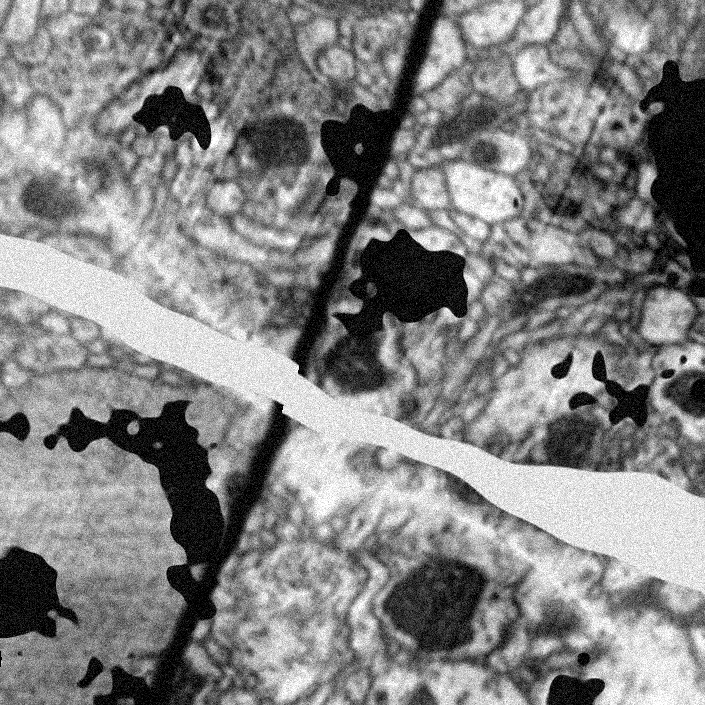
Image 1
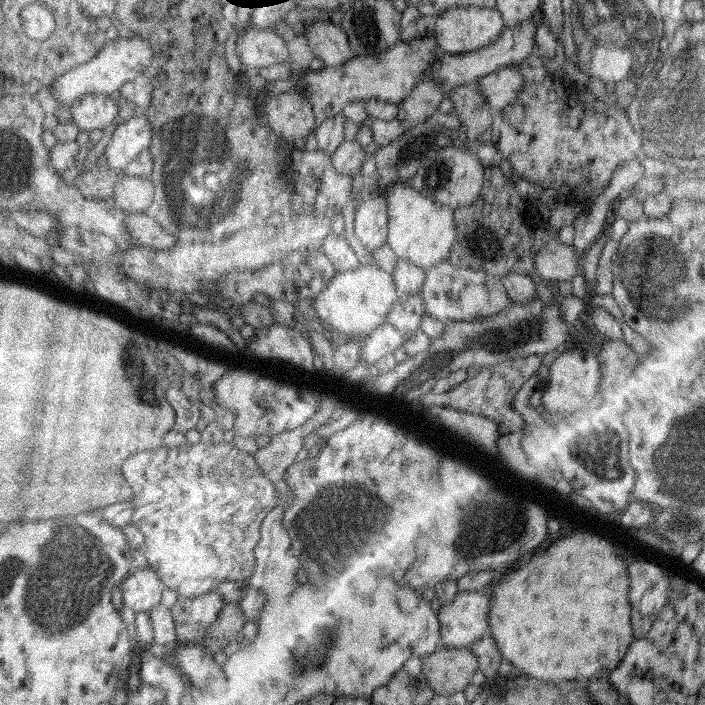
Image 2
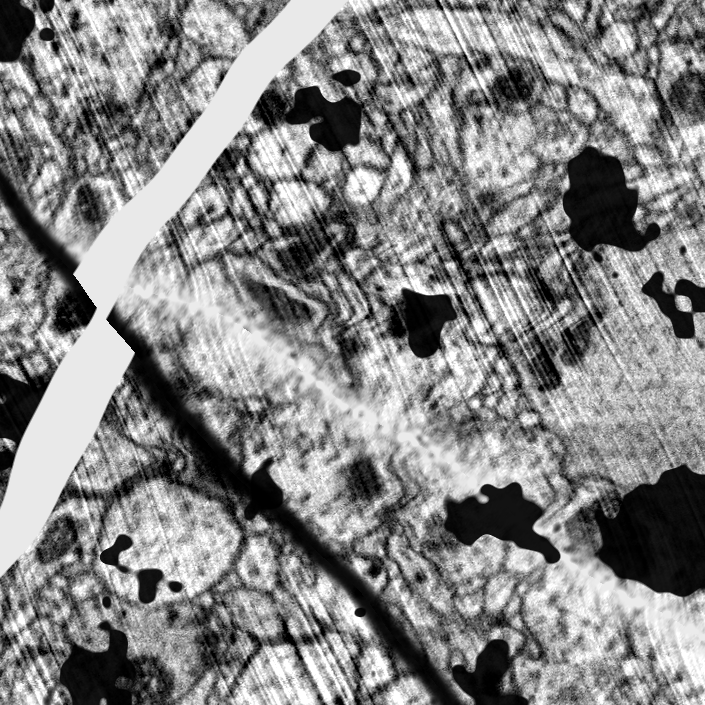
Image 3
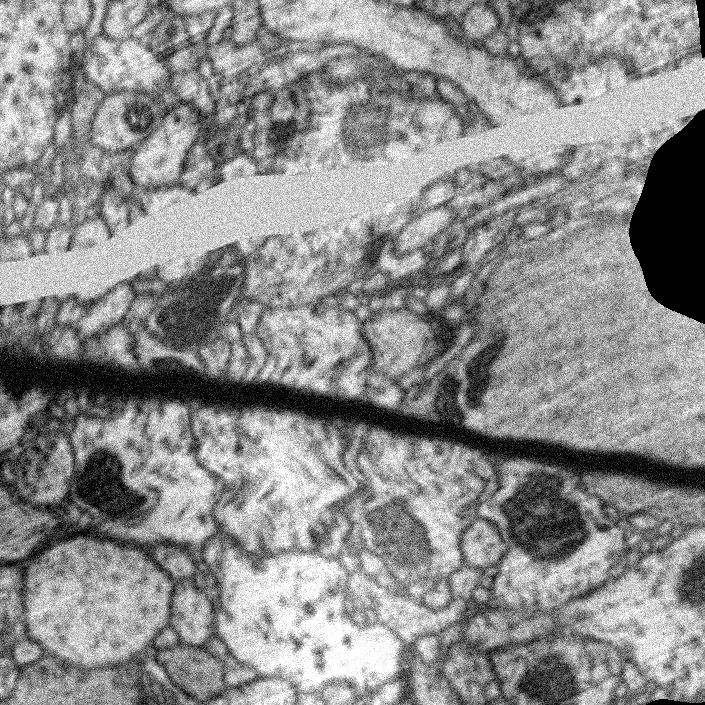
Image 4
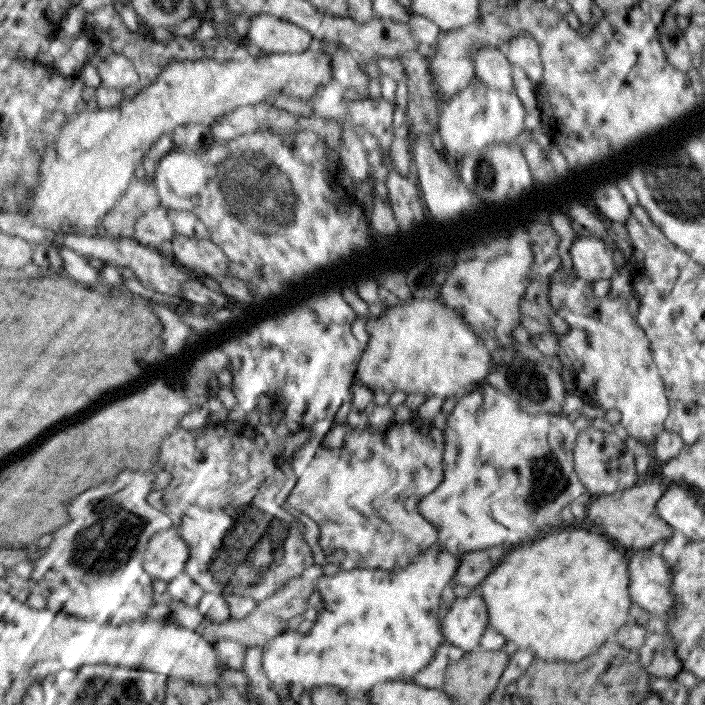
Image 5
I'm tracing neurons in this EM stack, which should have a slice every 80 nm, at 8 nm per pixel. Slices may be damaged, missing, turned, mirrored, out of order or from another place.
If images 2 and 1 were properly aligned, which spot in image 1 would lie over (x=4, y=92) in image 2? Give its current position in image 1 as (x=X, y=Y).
(x=73, y=110)

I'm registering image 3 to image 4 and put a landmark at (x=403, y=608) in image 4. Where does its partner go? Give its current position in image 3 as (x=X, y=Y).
(x=439, y=614)

